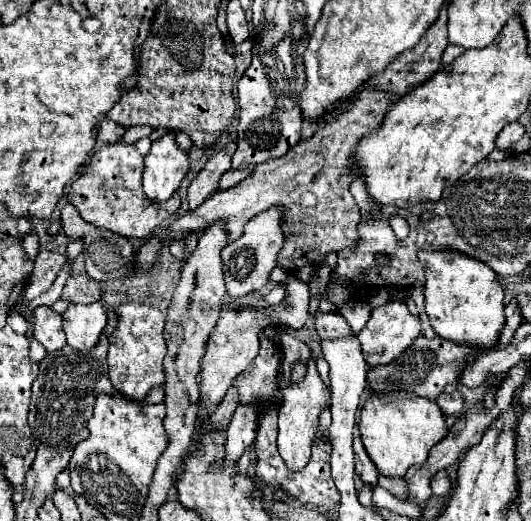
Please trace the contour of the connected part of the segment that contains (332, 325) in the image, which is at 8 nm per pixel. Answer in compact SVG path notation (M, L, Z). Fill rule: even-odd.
M317 311L313 317L315 317L315 329L321 339L341 339L351 335L351 327L341 313Z

